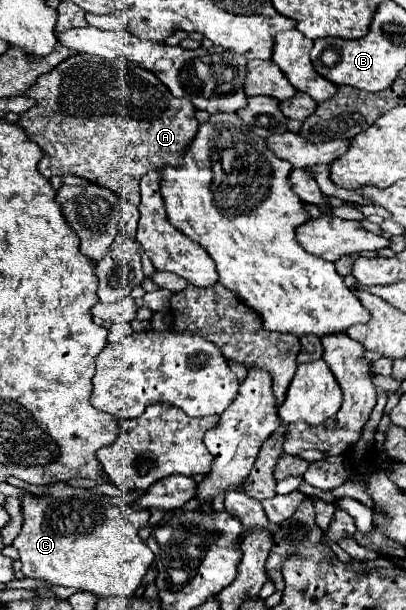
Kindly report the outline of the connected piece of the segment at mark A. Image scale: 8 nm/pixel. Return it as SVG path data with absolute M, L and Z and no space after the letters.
M74 54L50 72L42 74L24 96L36 100L36 104L20 114L18 126L24 128L26 136L44 152L38 172L46 178L64 176L68 172L78 174L84 180L114 190L134 206L140 202L142 176L148 170L182 166L182 154L190 148L190 142L198 130L198 120L194 116L196 108L186 98L174 98L150 70L138 68L132 62L114 62L98 56Z

